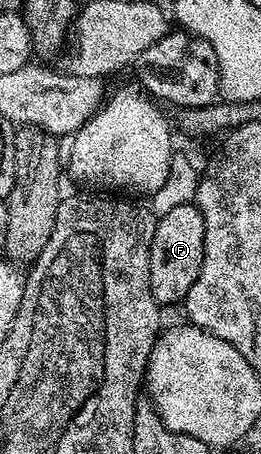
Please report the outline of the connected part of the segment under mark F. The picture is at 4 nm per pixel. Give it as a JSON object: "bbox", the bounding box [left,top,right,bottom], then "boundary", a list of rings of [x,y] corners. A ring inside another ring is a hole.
{"bbox":[149,202,203,308],"boundary":[[[193,202],[179,204],[179,208],[171,208],[171,212],[157,218],[155,236],[151,240],[149,259],[151,260],[151,296],[155,296],[158,306],[168,308],[184,303],[187,292],[191,292],[191,284],[199,280],[199,268],[203,268],[203,216],[201,210]]]}

